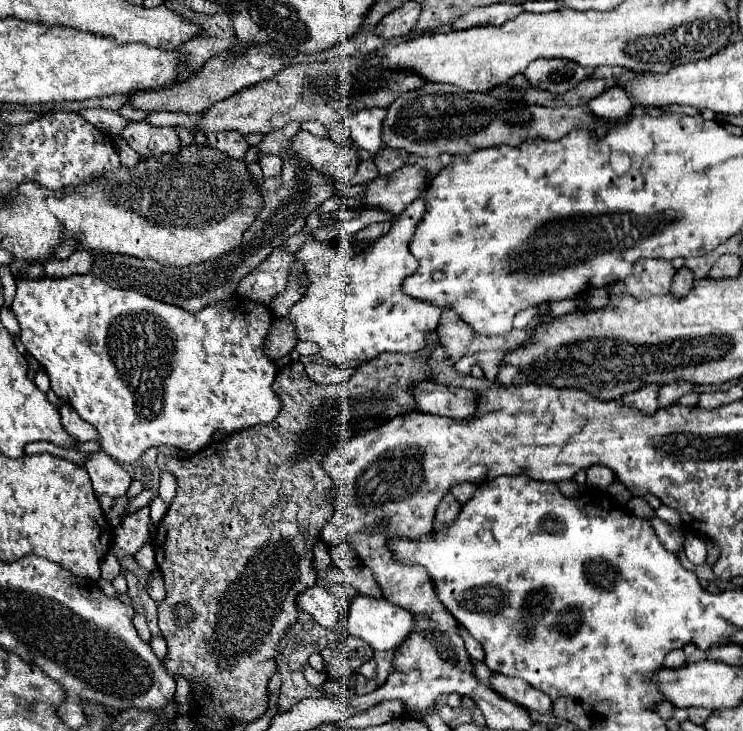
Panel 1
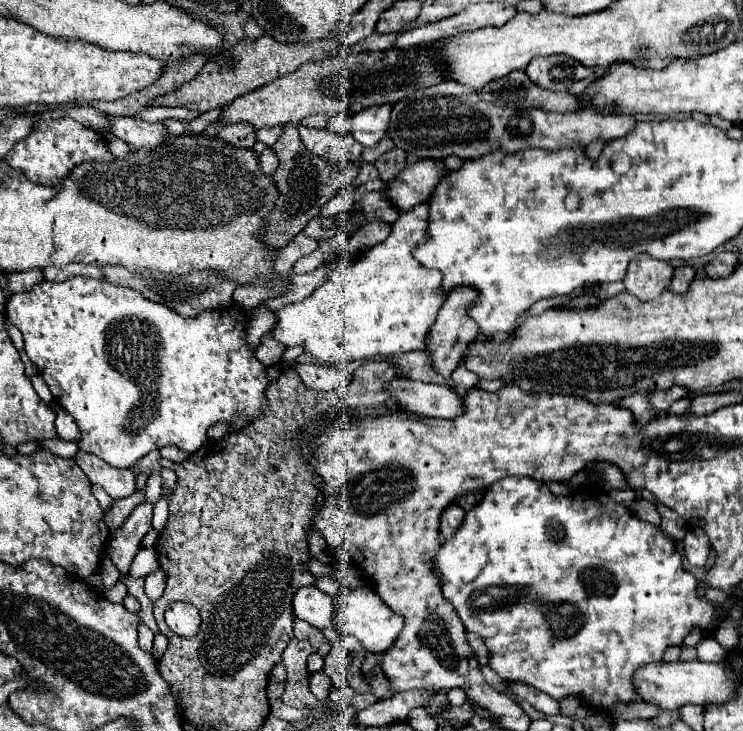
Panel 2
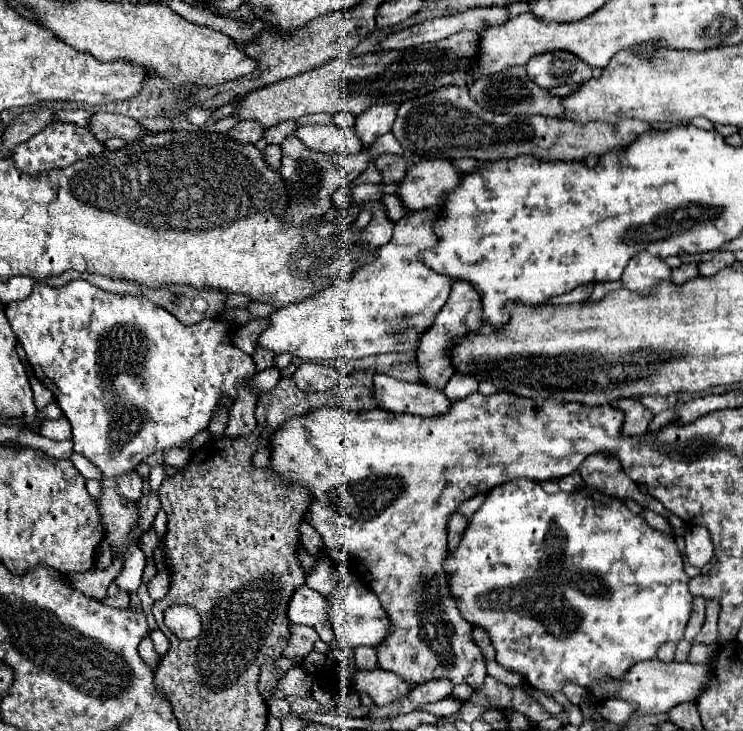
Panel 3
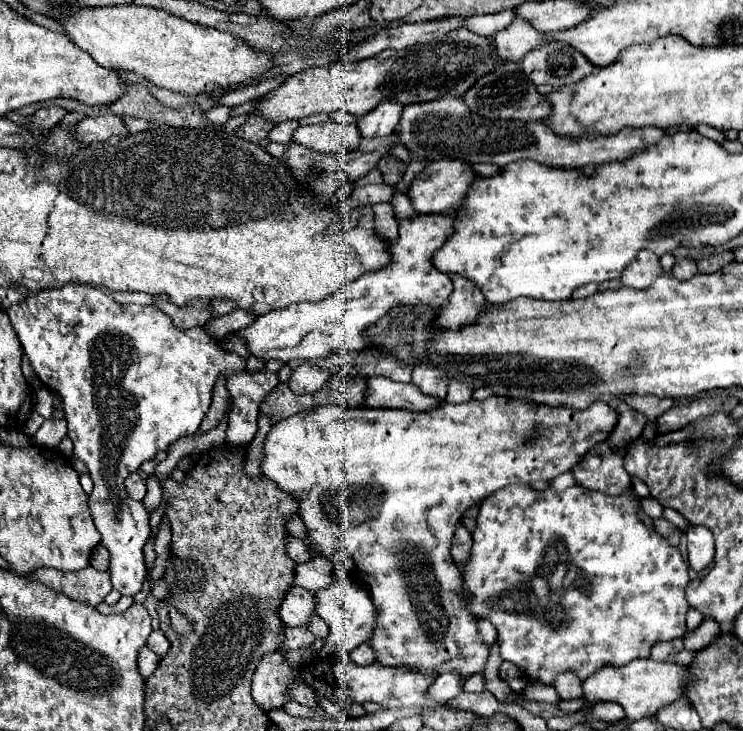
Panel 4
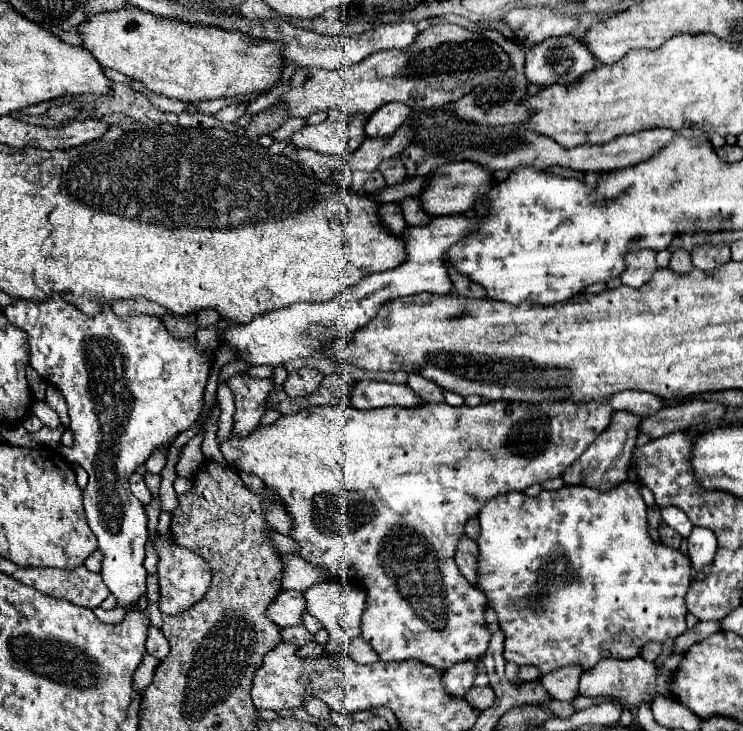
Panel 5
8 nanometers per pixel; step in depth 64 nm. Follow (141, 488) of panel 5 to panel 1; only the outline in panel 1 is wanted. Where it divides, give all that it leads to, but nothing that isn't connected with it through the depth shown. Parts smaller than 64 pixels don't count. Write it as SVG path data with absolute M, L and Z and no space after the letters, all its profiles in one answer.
M104 452L88 454L84 468L92 478L96 494L108 494L112 498L118 498L124 496L132 484L132 476Z

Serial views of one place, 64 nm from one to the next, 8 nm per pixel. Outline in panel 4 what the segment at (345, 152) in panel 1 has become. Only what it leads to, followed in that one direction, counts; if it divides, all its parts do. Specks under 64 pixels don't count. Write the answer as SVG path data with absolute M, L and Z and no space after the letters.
M324 122L324 124L316 124L316 126L300 126L294 132L294 142L302 144L306 148L312 148L316 152L354 152L358 148L360 142L360 132L356 124L338 124L338 122Z

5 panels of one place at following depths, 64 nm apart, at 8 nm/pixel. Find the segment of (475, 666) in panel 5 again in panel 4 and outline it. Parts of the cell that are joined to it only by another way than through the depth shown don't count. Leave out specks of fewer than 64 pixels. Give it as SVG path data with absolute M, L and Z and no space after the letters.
M444 672L432 684L432 698L436 702L446 702L446 700L462 694L462 686L464 686L462 676L458 676L456 672Z

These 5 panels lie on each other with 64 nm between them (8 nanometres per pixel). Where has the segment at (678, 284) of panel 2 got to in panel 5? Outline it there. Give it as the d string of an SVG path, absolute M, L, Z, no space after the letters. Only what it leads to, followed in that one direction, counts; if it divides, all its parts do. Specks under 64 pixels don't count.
M676 248L672 252L672 258L670 258L670 268L678 274L688 274L694 268L692 260L690 260L690 254L684 248Z

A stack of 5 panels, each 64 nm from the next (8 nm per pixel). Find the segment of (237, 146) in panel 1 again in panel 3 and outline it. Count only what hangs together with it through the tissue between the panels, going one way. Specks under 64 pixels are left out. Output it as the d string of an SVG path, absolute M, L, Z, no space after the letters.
M242 120L238 122L232 130L230 130L230 136L236 138L236 140L242 140L242 142L248 142L248 144L254 144L258 140L264 138L264 126L258 124L256 120Z

